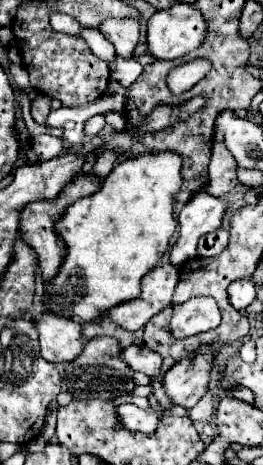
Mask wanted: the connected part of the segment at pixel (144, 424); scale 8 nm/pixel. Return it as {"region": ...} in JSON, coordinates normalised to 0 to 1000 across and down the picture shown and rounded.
{"region":[[[464,869],[449,873],[449,908],[456,916],[471,916],[471,925],[578,938],[601,912],[601,895],[586,882],[540,882],[510,869]]]}

